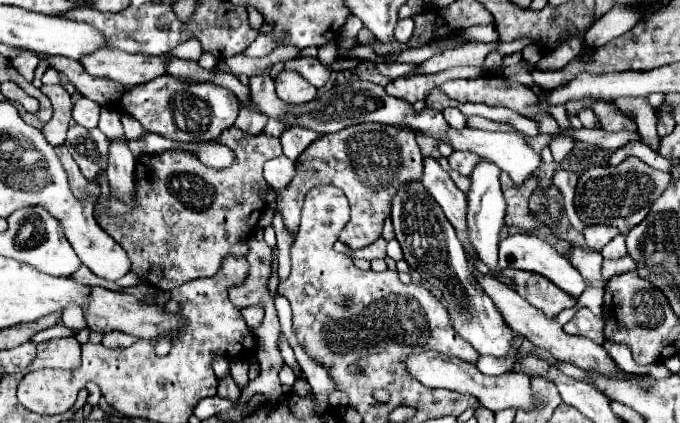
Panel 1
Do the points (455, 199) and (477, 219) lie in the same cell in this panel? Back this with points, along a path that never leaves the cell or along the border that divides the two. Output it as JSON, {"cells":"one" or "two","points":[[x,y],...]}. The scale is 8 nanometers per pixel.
{"cells":"two","points":[[466,195],[468,198],[468,214],[465,216],[466,223],[468,224],[466,236],[469,238],[469,244],[473,247]]}

